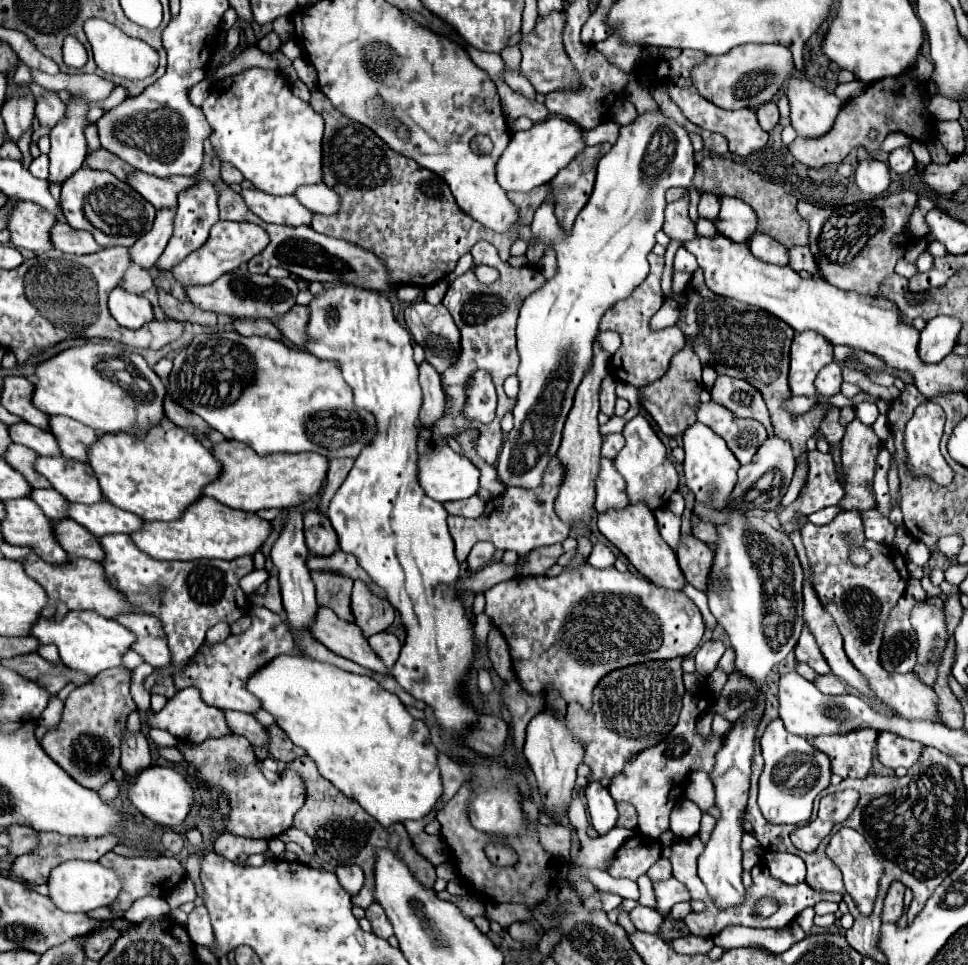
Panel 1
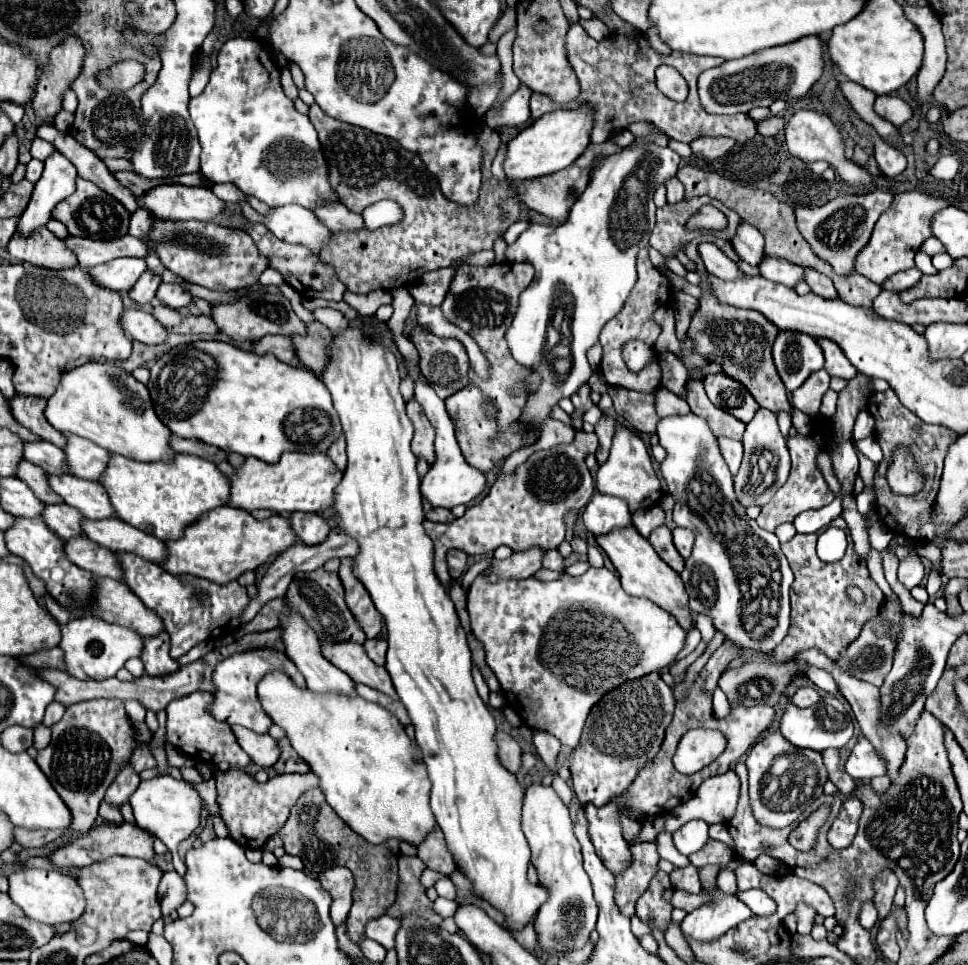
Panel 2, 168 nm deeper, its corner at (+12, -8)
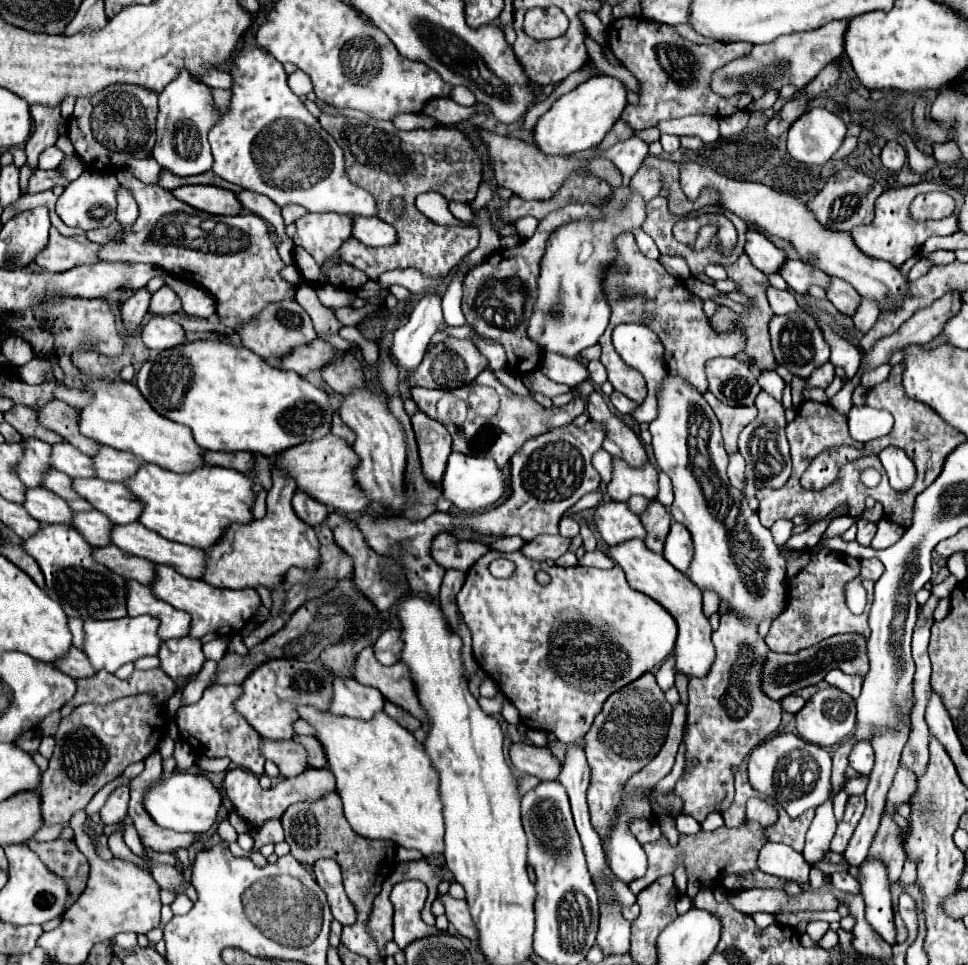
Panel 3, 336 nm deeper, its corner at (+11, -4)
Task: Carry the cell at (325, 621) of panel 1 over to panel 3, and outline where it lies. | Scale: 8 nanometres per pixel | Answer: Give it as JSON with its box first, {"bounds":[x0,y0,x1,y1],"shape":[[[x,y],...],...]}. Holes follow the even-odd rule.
{"bounds":[353,645,427,723],"shape":[[[369,645],[359,653],[353,675],[363,685],[379,689],[385,699],[403,707],[413,717],[419,717],[421,723],[427,723],[425,711],[419,703],[419,697],[417,697],[417,691],[415,691],[415,685],[413,685],[411,673],[409,673],[409,667],[403,661],[399,661],[391,667],[385,667],[377,661],[377,657],[373,655],[373,649]]]}

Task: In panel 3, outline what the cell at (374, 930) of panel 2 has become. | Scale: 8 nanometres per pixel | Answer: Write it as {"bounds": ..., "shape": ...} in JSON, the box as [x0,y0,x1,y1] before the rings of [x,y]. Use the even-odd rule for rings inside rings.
{"bounds":[391,881,441,949],"shape":[[[403,881],[393,887],[391,903],[395,907],[393,927],[395,927],[395,943],[405,949],[409,943],[441,935],[437,927],[429,927],[421,919],[421,909],[427,899],[427,887],[421,881]]]}

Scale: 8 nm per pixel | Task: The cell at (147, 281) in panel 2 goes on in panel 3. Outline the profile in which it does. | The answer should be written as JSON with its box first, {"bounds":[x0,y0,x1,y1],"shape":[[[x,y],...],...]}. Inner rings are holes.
{"bounds":[121,287,151,337],"shape":[[[141,287],[135,291],[135,295],[129,301],[125,301],[121,305],[121,321],[123,321],[123,327],[129,337],[139,329],[145,313],[149,309],[149,299],[151,299],[151,295],[147,293],[145,287]]]}

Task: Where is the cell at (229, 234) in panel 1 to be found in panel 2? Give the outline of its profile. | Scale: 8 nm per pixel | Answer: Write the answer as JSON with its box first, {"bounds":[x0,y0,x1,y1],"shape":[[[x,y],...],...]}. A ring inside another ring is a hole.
{"bounds":[156,283,192,309],"shape":[[[162,283],[158,287],[156,299],[160,303],[172,307],[172,309],[180,309],[180,307],[186,307],[192,301],[192,293],[186,291],[180,283]]]}

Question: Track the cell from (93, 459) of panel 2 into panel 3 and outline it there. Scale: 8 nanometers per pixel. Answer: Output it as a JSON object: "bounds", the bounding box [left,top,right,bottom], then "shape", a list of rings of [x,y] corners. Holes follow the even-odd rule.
{"bounds":[93,445,143,483],"shape":[[[103,445],[101,451],[93,457],[93,463],[95,463],[95,473],[99,479],[123,483],[129,477],[133,477],[133,473],[137,473],[137,469],[141,467],[143,461],[139,457],[135,457],[133,453]]]}

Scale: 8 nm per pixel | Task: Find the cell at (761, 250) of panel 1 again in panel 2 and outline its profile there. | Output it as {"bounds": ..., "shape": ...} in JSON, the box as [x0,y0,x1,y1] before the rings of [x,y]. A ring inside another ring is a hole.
{"bounds":[758,255,802,287],"shape":[[[764,255],[758,269],[760,269],[762,277],[782,283],[782,285],[788,285],[788,287],[794,287],[798,281],[802,281],[802,267],[794,265],[790,261],[784,261],[784,259]]]}

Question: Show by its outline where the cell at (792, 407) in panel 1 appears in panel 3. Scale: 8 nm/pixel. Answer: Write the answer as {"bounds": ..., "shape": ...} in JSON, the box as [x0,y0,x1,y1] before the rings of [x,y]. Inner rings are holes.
{"bounds":[807,363,835,389],"shape":[[[825,363],[811,373],[811,377],[807,379],[807,387],[823,387],[825,389],[833,381],[833,377],[835,377],[833,363]]]}

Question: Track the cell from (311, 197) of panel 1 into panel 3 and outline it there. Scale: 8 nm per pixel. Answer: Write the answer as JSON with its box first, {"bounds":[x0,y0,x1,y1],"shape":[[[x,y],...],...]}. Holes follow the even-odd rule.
{"bounds":[353,217,397,247],"shape":[[[353,217],[353,237],[367,247],[389,247],[397,243],[397,231],[393,225],[379,217]]]}

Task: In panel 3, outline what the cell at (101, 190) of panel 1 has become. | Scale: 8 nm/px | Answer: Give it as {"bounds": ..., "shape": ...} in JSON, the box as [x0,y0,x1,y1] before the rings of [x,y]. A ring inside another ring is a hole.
{"bounds":[57,169,119,229],"shape":[[[85,169],[81,177],[73,183],[69,183],[63,191],[63,195],[57,199],[57,215],[61,221],[69,227],[79,229],[99,229],[109,227],[115,221],[115,209],[117,209],[117,189],[119,181],[113,173],[97,173],[95,169]]]}

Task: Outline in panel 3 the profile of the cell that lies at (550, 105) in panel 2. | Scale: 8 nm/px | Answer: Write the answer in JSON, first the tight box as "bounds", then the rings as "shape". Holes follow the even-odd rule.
{"bounds":[609,17,753,130],"shape":[[[623,17],[617,19],[617,29],[611,29],[609,37],[611,51],[623,61],[623,65],[633,71],[639,79],[639,105],[627,105],[621,119],[627,121],[633,130],[655,127],[659,121],[677,119],[685,115],[717,115],[725,117],[739,109],[745,109],[753,101],[747,92],[732,98],[719,97],[709,89],[711,75],[725,67],[737,57],[749,55],[753,45],[749,43],[715,43],[715,45],[695,45],[683,39],[673,27],[657,25],[655,21],[645,21],[643,17]],[[661,65],[669,65],[669,75]]]}

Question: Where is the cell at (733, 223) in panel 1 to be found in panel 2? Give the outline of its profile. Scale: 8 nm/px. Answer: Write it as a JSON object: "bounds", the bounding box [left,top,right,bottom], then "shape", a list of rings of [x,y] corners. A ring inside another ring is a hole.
{"bounds":[732,221,764,265],"shape":[[[746,221],[738,225],[736,235],[732,239],[732,247],[738,253],[738,257],[750,265],[758,265],[764,257],[764,237],[758,229],[746,225]]]}

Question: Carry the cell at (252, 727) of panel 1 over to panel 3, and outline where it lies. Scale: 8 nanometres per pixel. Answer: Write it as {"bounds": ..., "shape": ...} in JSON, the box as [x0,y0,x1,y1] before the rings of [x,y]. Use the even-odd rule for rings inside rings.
{"bounds":[261,739,309,777],"shape":[[[263,739],[261,751],[267,759],[271,759],[281,769],[283,777],[297,777],[305,773],[305,769],[309,767],[305,749],[301,749],[301,745],[297,745],[295,741]]]}

